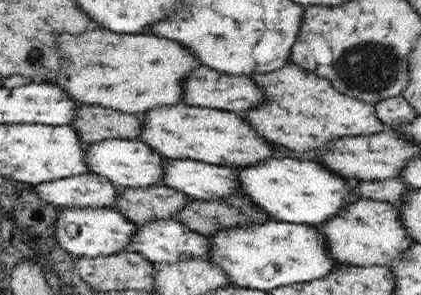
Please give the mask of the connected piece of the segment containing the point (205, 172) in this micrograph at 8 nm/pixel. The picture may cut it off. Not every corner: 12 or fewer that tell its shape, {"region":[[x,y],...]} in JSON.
{"region":[[166,159],[161,184],[195,200],[239,194],[236,168]]}

